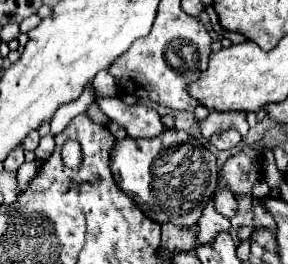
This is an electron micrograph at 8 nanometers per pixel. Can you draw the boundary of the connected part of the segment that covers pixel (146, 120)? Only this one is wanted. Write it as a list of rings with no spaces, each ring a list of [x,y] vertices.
[[[98,95],[96,103],[102,113],[124,127],[130,137],[158,137],[164,133],[164,125],[158,113],[146,105],[126,105],[120,99],[100,99]]]

